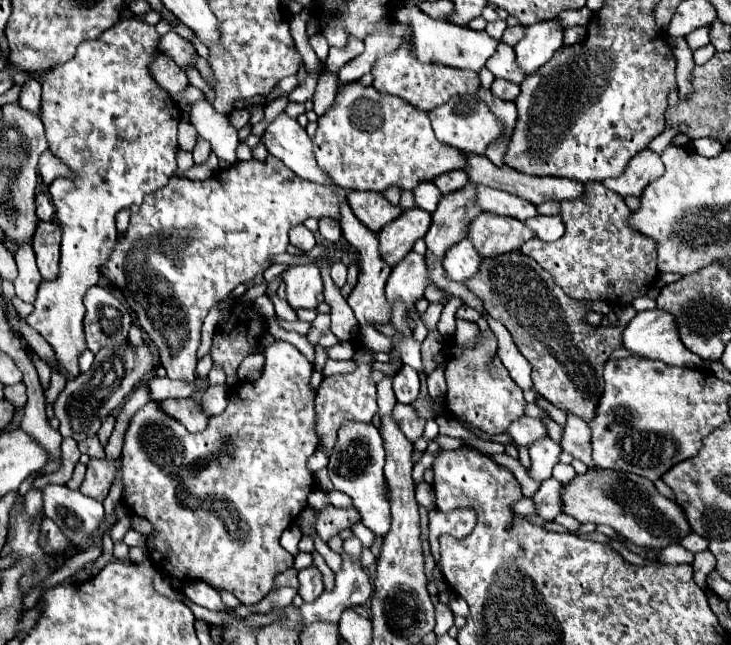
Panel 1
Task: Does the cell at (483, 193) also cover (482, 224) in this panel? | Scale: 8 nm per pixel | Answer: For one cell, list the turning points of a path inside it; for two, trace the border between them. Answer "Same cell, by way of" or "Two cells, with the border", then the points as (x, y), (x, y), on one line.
Two cells, with the border (482, 212), (492, 213), (500, 216), (514, 217), (515, 219), (518, 219), (519, 221), (523, 222)

